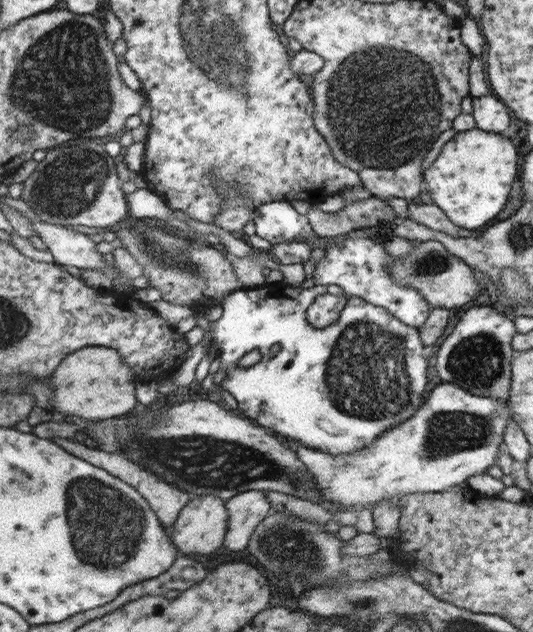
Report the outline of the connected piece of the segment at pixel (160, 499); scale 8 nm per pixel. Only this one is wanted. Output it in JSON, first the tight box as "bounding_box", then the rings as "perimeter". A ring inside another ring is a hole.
{"bounding_box":[54,437,191,528],"perimeter":[[[54,437],[54,441],[70,453],[80,456],[82,459],[85,459],[98,467],[109,471],[116,477],[122,478],[122,481],[125,481],[126,483],[129,483],[137,488],[137,490],[142,494],[142,497],[148,502],[150,509],[152,509],[154,513],[157,513],[157,518],[162,522],[162,525],[167,525],[168,528],[170,528],[173,521],[177,518],[178,512],[191,498],[185,491],[182,491],[176,486],[164,483],[164,481],[162,481],[162,479],[158,479],[154,473],[146,471],[142,465],[136,465],[134,461],[130,461],[130,457],[128,457],[128,455],[124,457],[124,453],[108,453],[108,449],[93,449],[82,443],[71,441],[70,438],[58,437],[58,439],[56,439],[56,437]]]}

